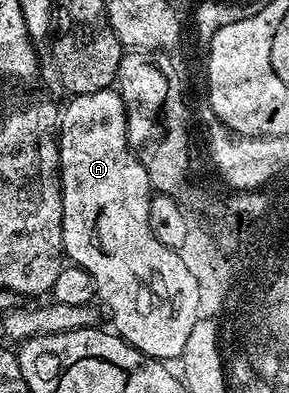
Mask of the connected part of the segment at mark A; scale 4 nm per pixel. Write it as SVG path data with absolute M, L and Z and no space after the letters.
M118 88L75 95L61 109L59 118L59 186L63 189L63 252L72 266L79 266L92 276L95 297L111 316L114 332L147 357L164 363L182 358L189 334L200 320L198 297L201 282L188 273L184 258L165 247L153 235L149 207L153 190L145 167L135 157L127 141L127 108Z

